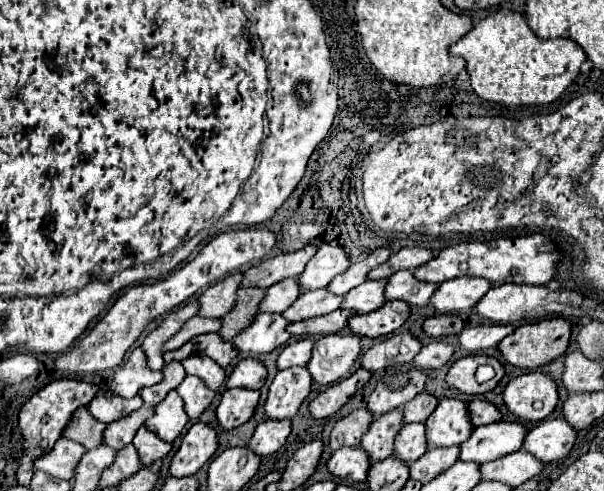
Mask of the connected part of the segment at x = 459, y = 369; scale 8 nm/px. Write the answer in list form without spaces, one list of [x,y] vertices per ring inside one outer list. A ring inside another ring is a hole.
[[[470,355],[470,357],[458,359],[458,361],[450,367],[450,371],[448,371],[448,375],[446,375],[446,381],[448,381],[452,387],[460,389],[462,393],[482,395],[482,393],[494,389],[502,377],[504,377],[504,367],[502,367],[500,361],[496,361],[494,357],[486,357],[486,355]],[[480,363],[492,363],[492,365],[494,365],[496,377],[494,377],[492,381],[488,381],[488,383],[478,383],[478,381],[476,381],[474,375],[476,375],[476,369],[478,369]]]

